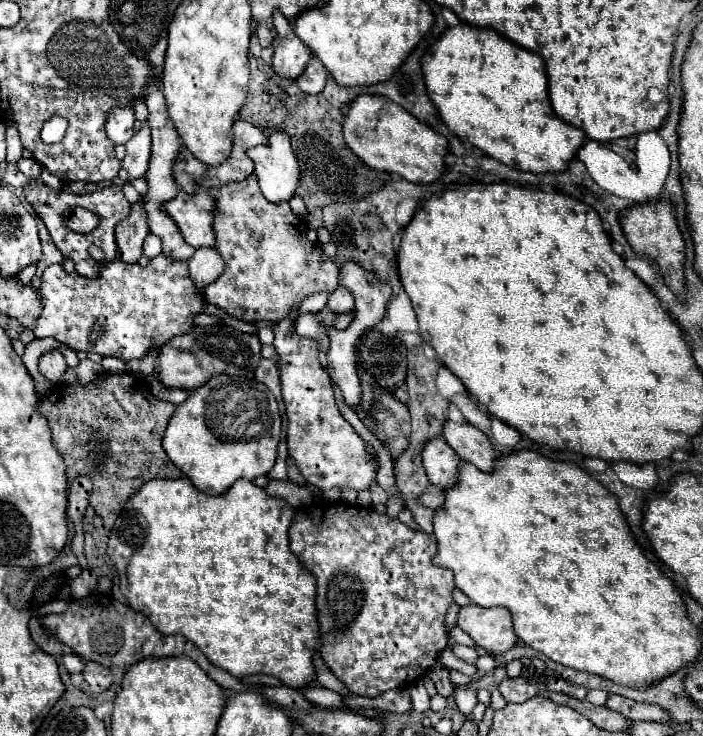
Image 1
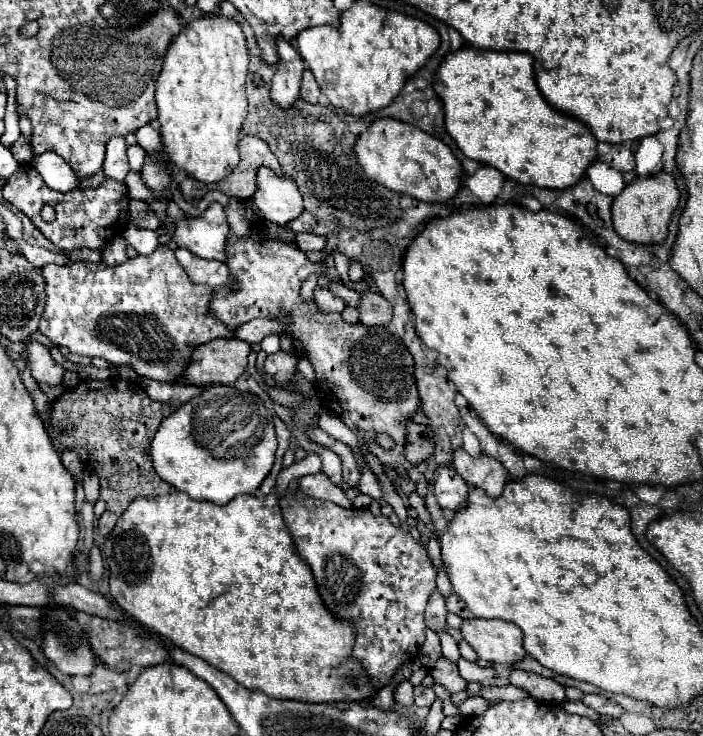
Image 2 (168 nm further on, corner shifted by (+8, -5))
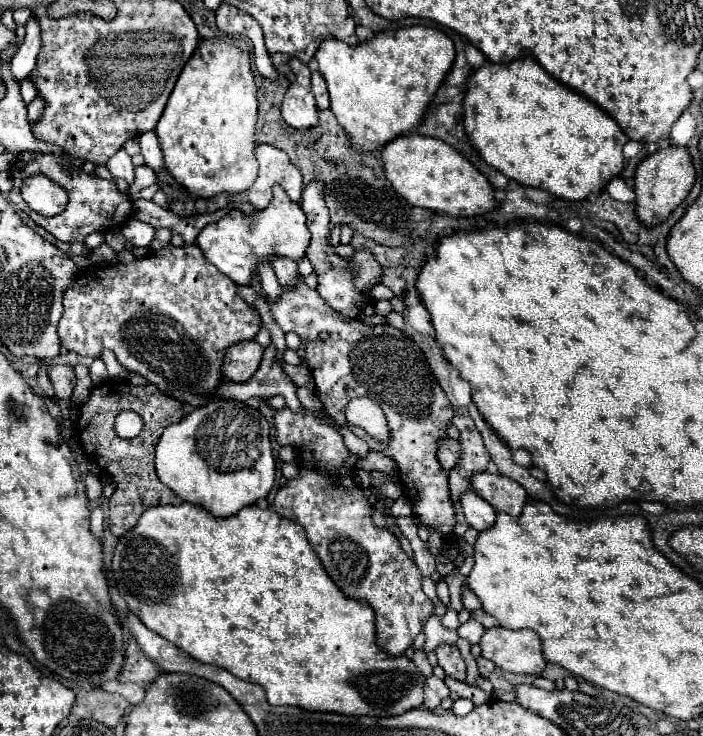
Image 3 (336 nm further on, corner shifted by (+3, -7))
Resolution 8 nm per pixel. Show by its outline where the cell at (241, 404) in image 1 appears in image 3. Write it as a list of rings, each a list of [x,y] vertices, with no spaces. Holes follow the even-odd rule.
[[[219,398],[203,408],[193,410],[181,422],[165,428],[155,448],[155,468],[163,484],[167,484],[183,502],[205,508],[215,518],[227,518],[241,508],[265,498],[275,482],[275,458],[271,448],[271,426],[259,410],[249,408],[245,402]]]

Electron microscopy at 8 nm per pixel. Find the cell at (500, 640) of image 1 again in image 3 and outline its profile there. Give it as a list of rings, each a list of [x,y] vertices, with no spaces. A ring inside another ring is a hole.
[[[489,628],[479,644],[481,656],[507,672],[541,676],[547,666],[541,652],[541,638],[533,630]]]

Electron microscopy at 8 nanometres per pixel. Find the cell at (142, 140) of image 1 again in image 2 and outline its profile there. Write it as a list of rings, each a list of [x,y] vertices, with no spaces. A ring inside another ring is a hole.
[[[138,144],[128,146],[128,162],[130,162],[130,170],[132,172],[138,172],[140,170],[142,160],[144,160],[144,150]]]

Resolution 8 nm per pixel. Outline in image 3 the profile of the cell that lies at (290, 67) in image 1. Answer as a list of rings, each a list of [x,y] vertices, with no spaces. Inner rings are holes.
[[[291,58],[289,66],[297,78],[285,92],[283,108],[281,108],[283,120],[297,130],[313,128],[319,122],[319,116],[317,116],[319,108],[317,108],[315,96],[311,92],[311,70],[297,58]]]

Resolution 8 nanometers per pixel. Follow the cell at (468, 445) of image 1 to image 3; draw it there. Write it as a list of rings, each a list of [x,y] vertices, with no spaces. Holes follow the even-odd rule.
[[[487,472],[473,476],[473,490],[485,502],[489,502],[497,512],[509,516],[521,516],[521,510],[527,502],[527,492],[513,480],[505,476],[491,476]]]

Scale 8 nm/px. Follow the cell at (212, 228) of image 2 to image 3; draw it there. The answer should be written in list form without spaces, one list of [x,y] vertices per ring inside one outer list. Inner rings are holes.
[[[277,186],[277,190],[279,192],[275,192],[265,212],[249,216],[241,210],[231,210],[219,222],[207,224],[197,236],[197,246],[203,250],[205,258],[239,286],[249,286],[257,274],[257,266],[261,262],[269,262],[271,256],[291,256],[291,260],[299,262],[307,252],[311,234],[305,224],[305,212],[281,186]]]

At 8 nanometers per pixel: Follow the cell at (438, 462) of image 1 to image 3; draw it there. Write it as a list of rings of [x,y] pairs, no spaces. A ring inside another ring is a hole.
[[[473,490],[465,492],[461,504],[463,504],[463,512],[465,512],[467,522],[477,532],[483,532],[483,530],[487,530],[487,528],[493,526],[493,522],[495,522],[495,510],[493,510],[493,506],[487,504],[485,500],[481,500]]]

